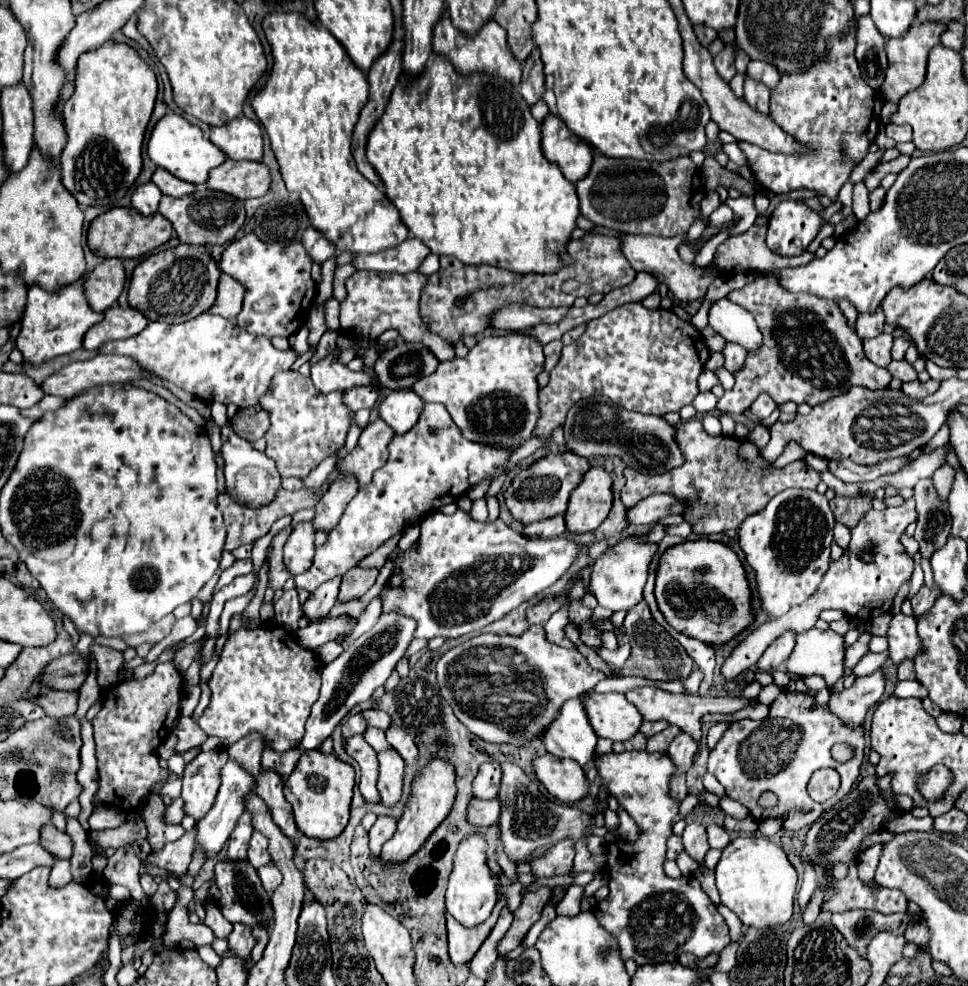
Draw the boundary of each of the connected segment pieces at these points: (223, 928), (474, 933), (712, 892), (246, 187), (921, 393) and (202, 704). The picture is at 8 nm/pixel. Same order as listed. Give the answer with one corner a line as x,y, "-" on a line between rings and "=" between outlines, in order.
205,900
203,906
205,906
205,912
207,912
203,924
207,924
207,926
213,930
215,936
227,938
233,926
231,926
231,922
223,916
223,912
219,912
219,902
215,902
215,900
=
501,894
491,915
479,928
463,928
451,914
447,916
447,940
449,940
449,958
453,964
467,964
475,952
481,948
483,940
489,936
491,928
495,926
501,909
506,905
506,896
=
699,868
693,873
693,876
700,882
702,889
709,896
715,906
720,904
720,895
715,883
715,874
713,870
=
225,160
211,172
207,186
211,190
227,192
239,200
261,198
271,186
271,174
263,162
=
913,380
913,382
903,382
901,390
911,396
911,398
925,398
927,394
933,394
937,388
939,388
941,380
927,380
927,382
919,382
919,380
=
200,683
199,686
202,690
200,700
199,700
199,703
198,703
196,709
194,710
194,712
191,716
193,718
193,720
195,720
195,721
197,721
200,718
200,716
203,713
203,711
205,710
205,708
209,705
210,696
211,696
211,691
208,686
208,683

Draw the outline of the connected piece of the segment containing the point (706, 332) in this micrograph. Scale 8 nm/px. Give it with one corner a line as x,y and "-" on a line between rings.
705,326
705,328
701,330
701,336
703,336
703,340
705,340
705,344
707,344
709,350
713,350
713,352
721,352
721,350
723,350
723,344
725,344
723,336
719,336
719,334
717,334
715,330
711,330
709,326

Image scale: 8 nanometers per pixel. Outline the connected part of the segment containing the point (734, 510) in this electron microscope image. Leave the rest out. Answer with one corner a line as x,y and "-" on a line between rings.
699,418
685,420
675,428
675,440
683,452
683,466
665,472
661,476
641,474
633,468
625,468
625,486
621,488
621,500
627,508
635,506
639,500
651,494
671,494
677,500
685,502
683,518
691,524
693,532
699,536
727,532
739,528
745,516
759,512
771,496
787,490
787,488
817,488
821,482
819,472
807,466
803,460
791,462
783,468
775,468
773,462
763,460
761,450
749,442
735,436
711,436
703,430

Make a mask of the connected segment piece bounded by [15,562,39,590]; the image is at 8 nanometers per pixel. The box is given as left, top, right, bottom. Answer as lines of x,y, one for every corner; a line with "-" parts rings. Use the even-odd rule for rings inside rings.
17,562
17,570
15,570
15,578
19,580
21,586
31,588
31,590
39,590
39,582
31,576
31,572
27,570
27,566
23,566
21,562

